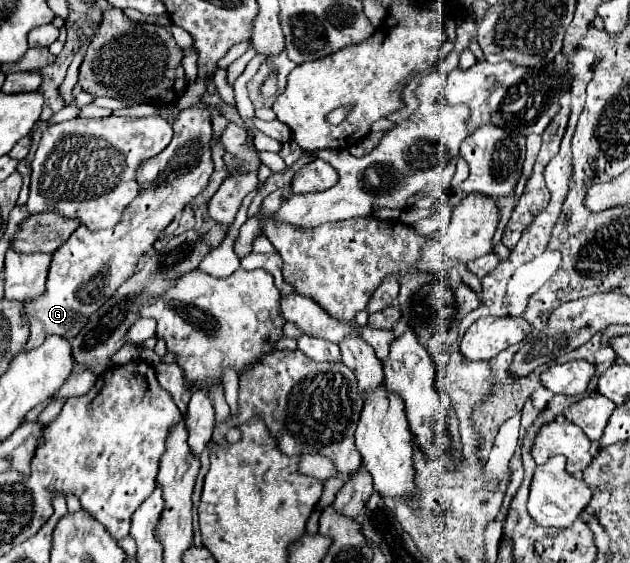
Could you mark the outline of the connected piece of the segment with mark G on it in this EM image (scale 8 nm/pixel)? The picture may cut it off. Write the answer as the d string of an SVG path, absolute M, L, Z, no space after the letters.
M185 109L173 121L173 141L165 151L141 163L137 171L139 195L127 205L119 225L111 229L91 231L79 227L53 253L49 265L47 291L35 301L25 303L25 313L31 325L27 349L37 347L47 335L73 339L95 313L133 273L143 255L159 239L161 231L189 205L209 181L213 173L211 161L211 113L207 109Z

